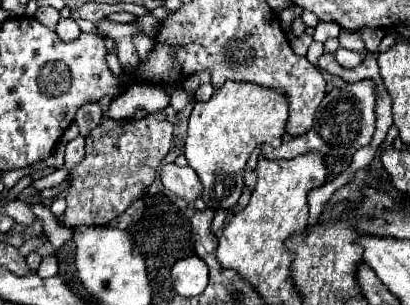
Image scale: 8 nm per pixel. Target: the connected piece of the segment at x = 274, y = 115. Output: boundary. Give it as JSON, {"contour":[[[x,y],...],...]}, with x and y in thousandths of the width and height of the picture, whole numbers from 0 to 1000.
{"contour":[[[549,266],[510,331],[476,338],[461,384],[451,515],[495,600],[495,659],[510,685],[559,685],[578,666],[598,613],[593,567],[607,508],[641,469],[685,469],[700,384],[700,311],[602,266]]]}

